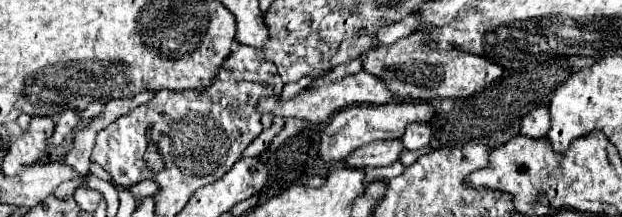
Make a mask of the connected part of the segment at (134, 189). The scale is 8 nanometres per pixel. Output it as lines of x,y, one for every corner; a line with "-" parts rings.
147,179
142,181
142,183
138,183
138,185
121,188
129,191
131,195
136,199
140,197
150,197
152,193
156,193
156,191
158,191
156,187
158,187
158,185
156,185
154,181
152,181
151,179

